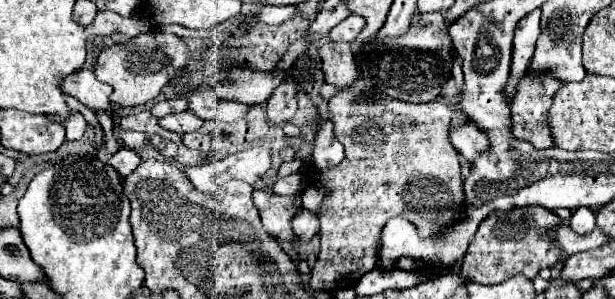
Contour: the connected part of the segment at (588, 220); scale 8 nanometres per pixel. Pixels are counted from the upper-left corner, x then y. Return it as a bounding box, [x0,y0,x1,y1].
[569,208,595,234]

